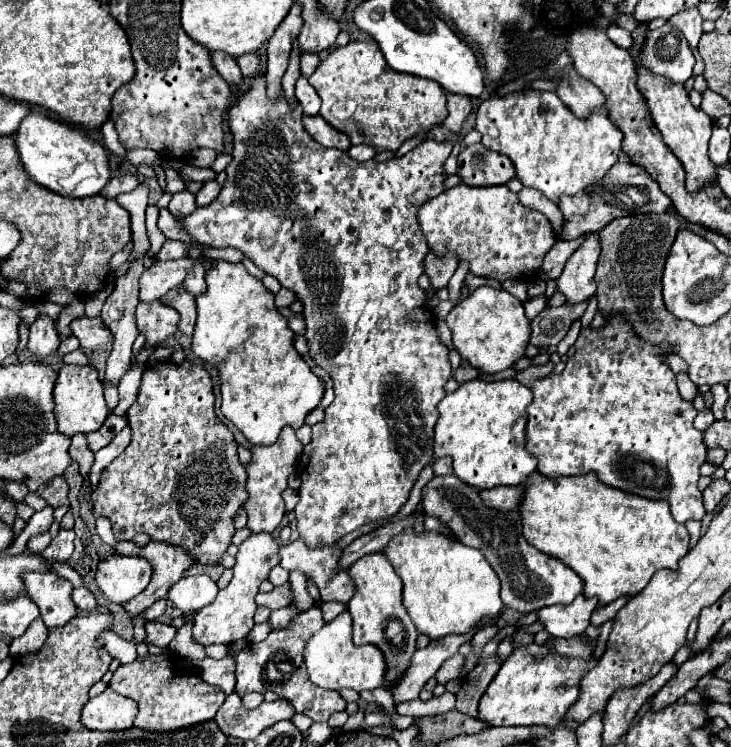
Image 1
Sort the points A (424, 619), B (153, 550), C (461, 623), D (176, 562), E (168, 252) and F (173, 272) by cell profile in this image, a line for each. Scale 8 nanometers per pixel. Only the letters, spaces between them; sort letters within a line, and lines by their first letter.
A C
B D
E
F

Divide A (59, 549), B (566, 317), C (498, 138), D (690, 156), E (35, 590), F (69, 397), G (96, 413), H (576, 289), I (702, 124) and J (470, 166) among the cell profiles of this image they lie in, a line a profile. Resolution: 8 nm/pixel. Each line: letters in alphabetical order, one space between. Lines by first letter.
A
B
C
D I
E
F G
H
J

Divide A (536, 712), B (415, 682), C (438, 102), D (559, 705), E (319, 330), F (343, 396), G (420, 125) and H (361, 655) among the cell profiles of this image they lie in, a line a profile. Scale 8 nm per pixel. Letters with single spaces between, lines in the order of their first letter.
A D
B
C G
E F
H

